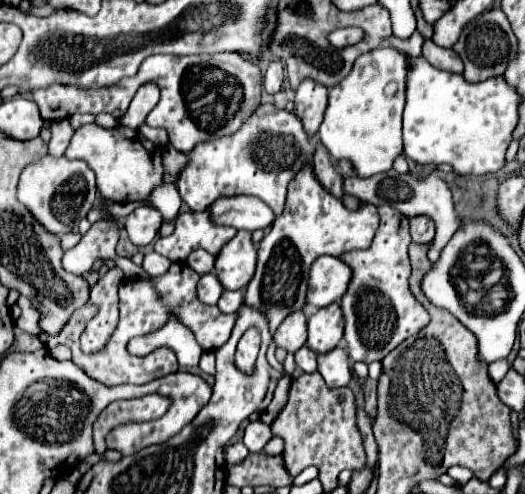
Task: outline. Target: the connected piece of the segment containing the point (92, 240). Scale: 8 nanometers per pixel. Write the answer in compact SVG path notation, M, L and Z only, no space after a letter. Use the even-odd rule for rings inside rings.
M113 215L97 221L83 235L83 239L63 255L63 269L81 275L87 273L97 259L115 259L115 247L119 241L119 219Z

